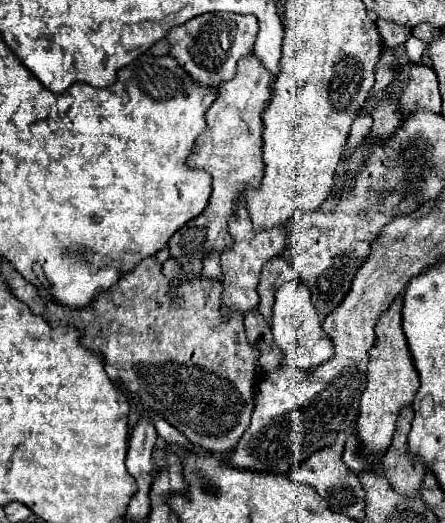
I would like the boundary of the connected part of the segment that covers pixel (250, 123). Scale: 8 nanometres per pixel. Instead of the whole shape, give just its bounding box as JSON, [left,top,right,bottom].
[169,54,273,276]

